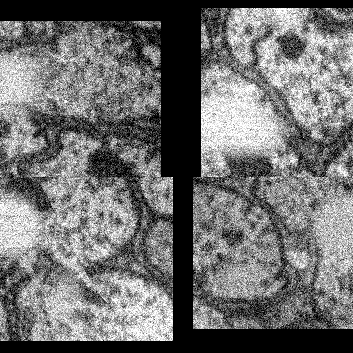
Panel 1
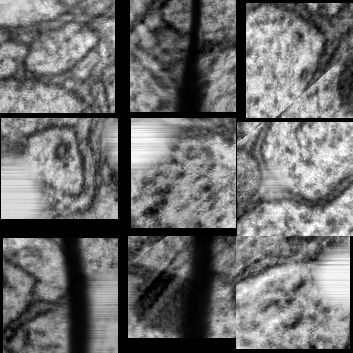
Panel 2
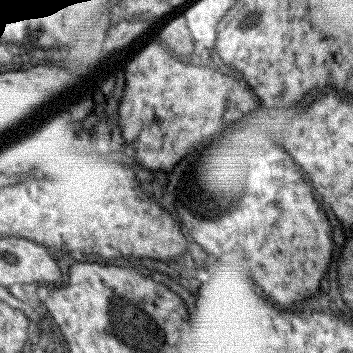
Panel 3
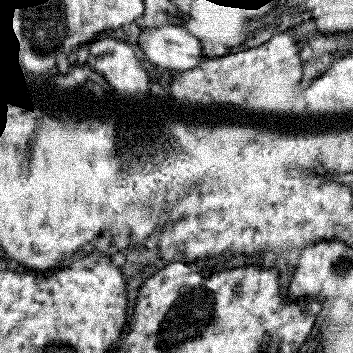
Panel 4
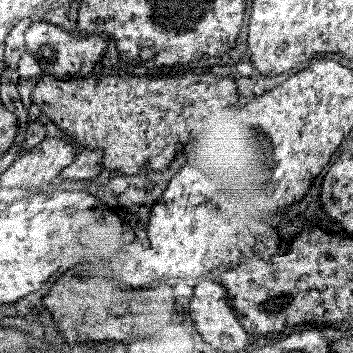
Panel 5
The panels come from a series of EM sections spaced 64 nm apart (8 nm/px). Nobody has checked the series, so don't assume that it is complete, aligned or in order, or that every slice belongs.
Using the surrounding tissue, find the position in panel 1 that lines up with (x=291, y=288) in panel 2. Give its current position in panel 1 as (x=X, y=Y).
(x=214, y=211)

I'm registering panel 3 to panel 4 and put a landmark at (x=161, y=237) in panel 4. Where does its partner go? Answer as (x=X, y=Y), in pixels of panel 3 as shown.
(x=187, y=243)

